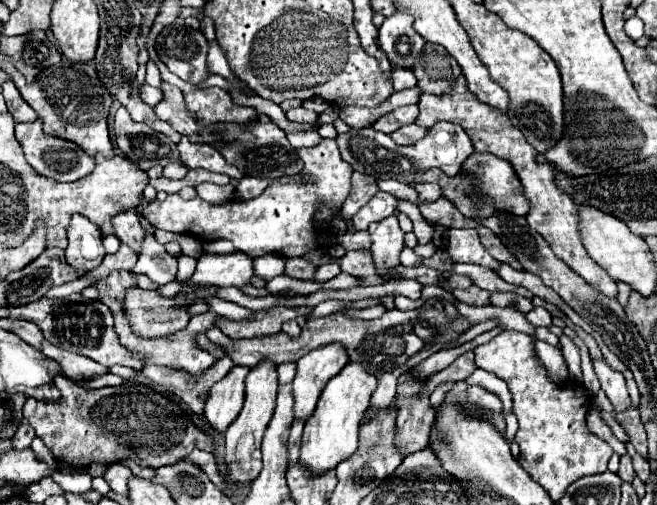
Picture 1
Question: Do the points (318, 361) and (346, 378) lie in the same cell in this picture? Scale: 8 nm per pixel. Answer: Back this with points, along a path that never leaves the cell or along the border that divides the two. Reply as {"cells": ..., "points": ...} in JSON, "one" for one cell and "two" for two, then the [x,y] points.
{"cells":"two","points":[[306,421],[314,413],[324,386],[349,361]]}

